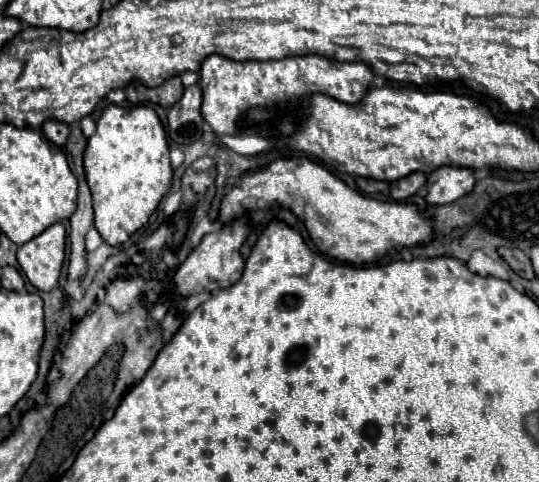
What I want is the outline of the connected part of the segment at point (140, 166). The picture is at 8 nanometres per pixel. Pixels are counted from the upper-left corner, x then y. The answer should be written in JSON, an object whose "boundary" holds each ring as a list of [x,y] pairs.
{"boundary":[[[107,106],[97,120],[95,134],[87,140],[87,148],[83,154],[85,176],[93,196],[93,210],[95,210],[95,228],[101,238],[111,246],[121,246],[129,240],[133,232],[145,226],[159,206],[163,194],[171,188],[173,168],[169,164],[169,146],[165,138],[163,124],[153,108],[149,106]]]}

